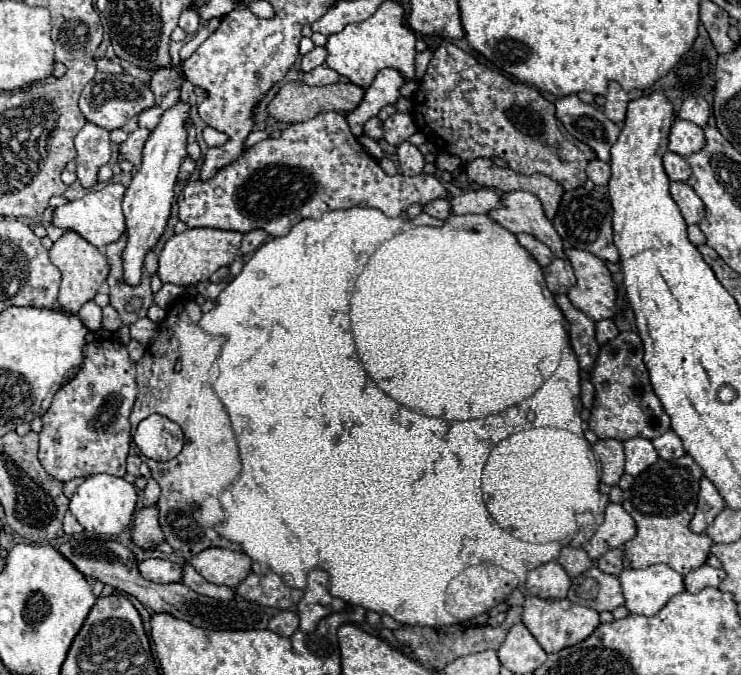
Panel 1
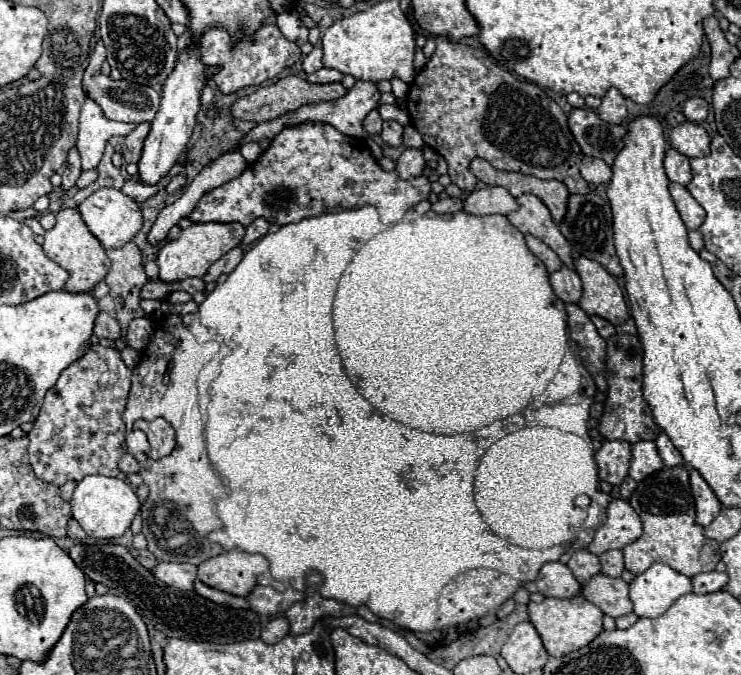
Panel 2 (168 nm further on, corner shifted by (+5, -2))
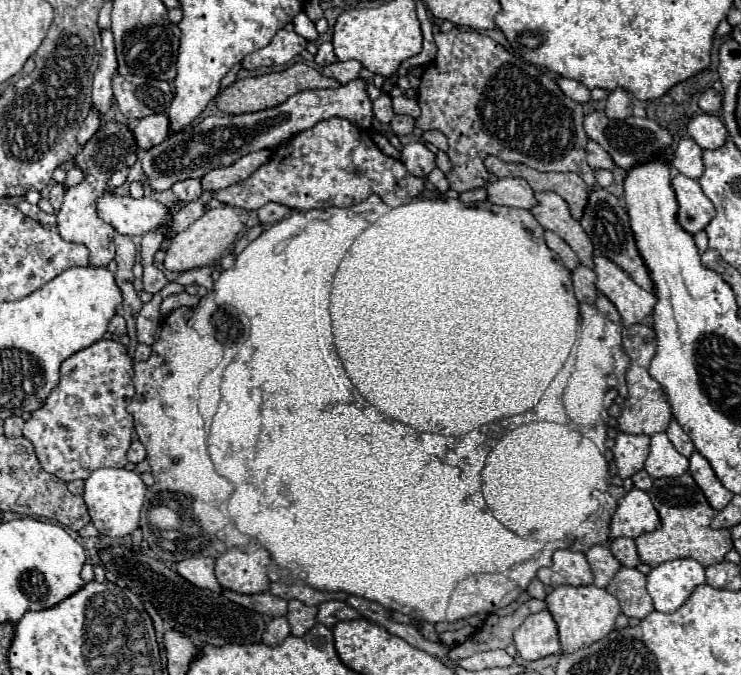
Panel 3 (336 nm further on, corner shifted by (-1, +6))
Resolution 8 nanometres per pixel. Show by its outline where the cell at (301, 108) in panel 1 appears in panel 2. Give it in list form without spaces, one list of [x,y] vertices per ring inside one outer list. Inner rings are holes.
[[[288,75],[272,85],[260,87],[258,91],[234,101],[230,105],[230,113],[236,119],[244,119],[244,121],[252,121],[252,123],[262,123],[268,119],[276,119],[288,111],[294,111],[302,105],[308,103],[320,103],[320,101],[332,101],[332,99],[340,99],[346,93],[346,89],[342,87],[342,83],[328,83],[328,85],[312,85],[306,79],[298,77],[298,75]]]

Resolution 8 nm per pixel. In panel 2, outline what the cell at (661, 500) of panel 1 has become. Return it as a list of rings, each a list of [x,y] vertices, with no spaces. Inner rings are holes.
[[[664,467],[650,475],[628,499],[644,523],[644,533],[634,543],[622,549],[626,569],[634,575],[644,573],[654,563],[666,563],[674,571],[694,577],[702,571],[712,571],[720,561],[720,547],[714,539],[704,537],[704,527],[696,523],[696,507],[690,493],[686,467]]]

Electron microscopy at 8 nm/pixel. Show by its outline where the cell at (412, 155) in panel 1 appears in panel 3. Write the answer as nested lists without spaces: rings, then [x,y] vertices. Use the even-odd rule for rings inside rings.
[[[408,143],[400,149],[400,161],[406,165],[410,175],[428,177],[428,173],[436,167],[434,153],[424,143]]]

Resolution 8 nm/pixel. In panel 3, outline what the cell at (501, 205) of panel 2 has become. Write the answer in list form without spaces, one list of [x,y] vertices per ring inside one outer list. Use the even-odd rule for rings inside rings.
[[[498,179],[490,185],[486,185],[488,201],[494,205],[506,205],[506,207],[520,207],[530,209],[534,207],[534,191],[524,179]]]

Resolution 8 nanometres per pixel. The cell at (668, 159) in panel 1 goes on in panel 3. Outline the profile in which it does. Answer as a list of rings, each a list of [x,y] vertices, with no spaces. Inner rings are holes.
[[[682,137],[674,155],[672,155],[672,167],[680,171],[686,177],[700,179],[704,165],[702,165],[702,149],[694,143],[690,137]]]

